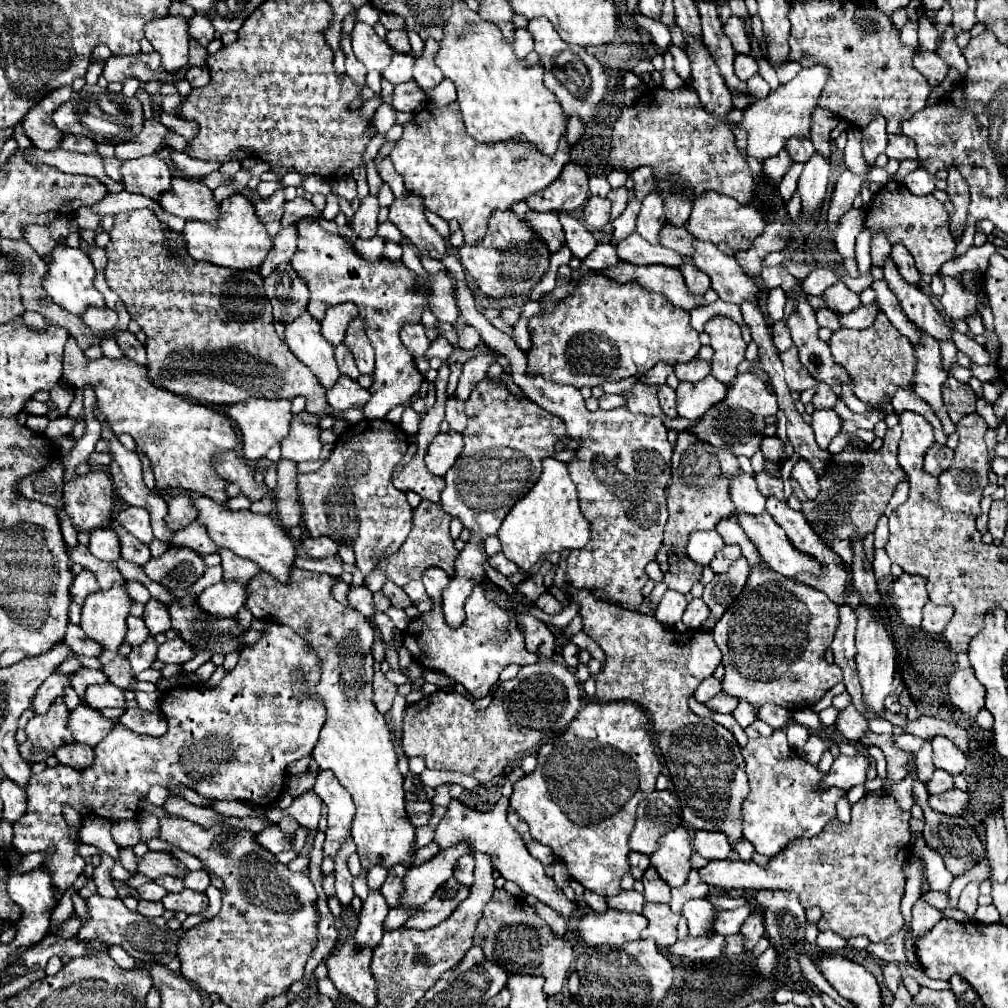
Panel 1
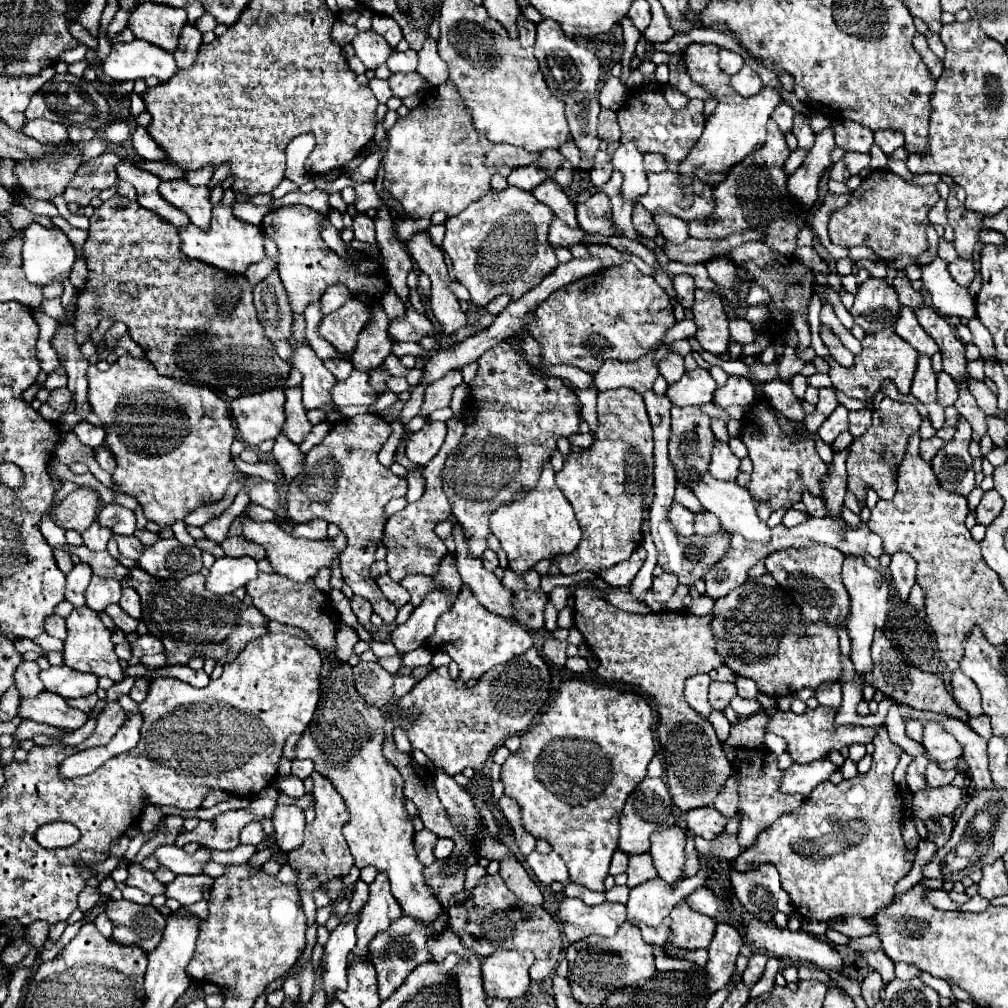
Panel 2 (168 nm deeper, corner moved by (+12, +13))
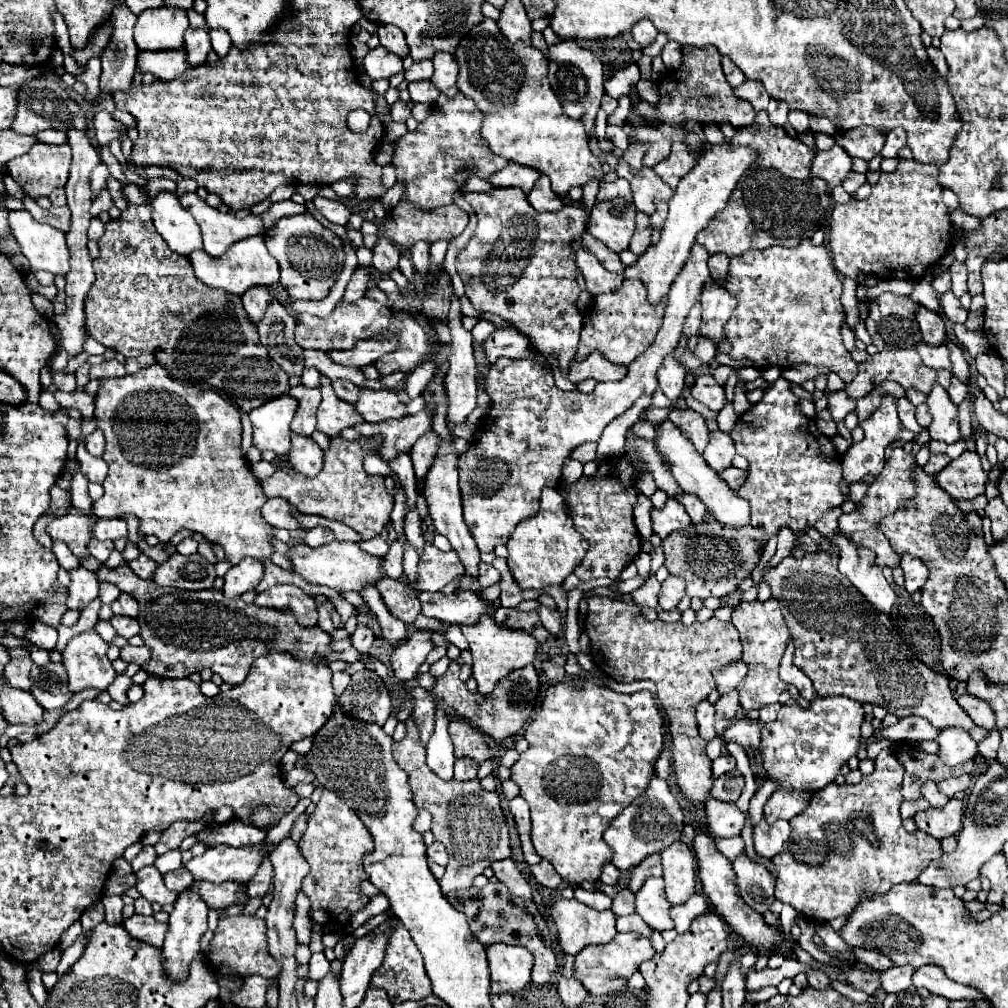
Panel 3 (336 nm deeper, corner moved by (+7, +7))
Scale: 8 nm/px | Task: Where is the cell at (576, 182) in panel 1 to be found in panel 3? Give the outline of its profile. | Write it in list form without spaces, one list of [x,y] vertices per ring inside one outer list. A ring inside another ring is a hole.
[[[505,165],[501,171],[497,171],[493,177],[487,179],[493,187],[519,187],[523,193],[529,193],[533,183],[537,181],[537,173],[533,169],[525,169],[523,165]]]

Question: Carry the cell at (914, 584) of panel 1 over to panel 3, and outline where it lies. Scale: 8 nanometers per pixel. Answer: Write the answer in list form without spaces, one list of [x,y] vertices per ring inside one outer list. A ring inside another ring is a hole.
[[[903,555],[901,557],[901,569],[905,571],[905,589],[907,589],[907,593],[915,593],[925,585],[929,573],[927,573],[927,567],[923,565],[923,561],[919,557]]]

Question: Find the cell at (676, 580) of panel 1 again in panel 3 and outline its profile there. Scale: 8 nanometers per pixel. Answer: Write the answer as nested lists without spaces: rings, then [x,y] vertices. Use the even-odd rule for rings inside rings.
[[[779,377],[771,387],[765,389],[765,397],[751,405],[749,411],[745,411],[731,431],[731,437],[735,441],[737,453],[743,455],[749,461],[747,467],[747,479],[741,485],[741,489],[735,491],[741,499],[747,499],[751,505],[751,519],[745,527],[727,527],[719,523],[711,513],[707,513],[705,521],[697,527],[691,525],[687,529],[679,529],[677,533],[671,533],[663,541],[665,551],[665,567],[671,575],[679,575],[687,581],[687,595],[693,599],[707,599],[707,597],[725,597],[739,589],[743,579],[751,575],[755,565],[759,563],[757,551],[761,553],[767,545],[767,539],[779,533],[779,529],[789,527],[795,535],[805,533],[807,527],[813,527],[815,521],[827,513],[833,507],[839,507],[845,497],[841,493],[841,455],[837,453],[833,441],[825,437],[817,425],[815,419],[809,419],[799,409],[799,397],[791,391],[791,383]]]

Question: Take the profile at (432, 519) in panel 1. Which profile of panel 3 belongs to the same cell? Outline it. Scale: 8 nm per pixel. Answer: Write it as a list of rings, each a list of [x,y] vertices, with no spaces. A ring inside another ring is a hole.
[[[425,545],[419,559],[417,591],[441,591],[455,577],[465,575],[465,567],[455,551],[443,553],[435,545]]]

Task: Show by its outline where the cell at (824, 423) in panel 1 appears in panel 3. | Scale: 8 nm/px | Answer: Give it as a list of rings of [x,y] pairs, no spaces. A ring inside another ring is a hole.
[[[843,389],[829,393],[829,395],[827,395],[827,401],[829,401],[829,403],[827,403],[827,409],[829,409],[829,413],[831,413],[831,417],[833,417],[835,421],[845,419],[845,415],[851,413],[851,411],[855,411],[855,405],[857,405],[857,401],[851,399]]]

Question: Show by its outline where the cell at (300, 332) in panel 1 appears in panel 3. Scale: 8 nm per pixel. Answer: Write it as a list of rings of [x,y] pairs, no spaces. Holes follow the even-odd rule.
[[[325,375],[321,377],[321,393],[323,401],[317,411],[317,431],[325,433],[329,439],[335,439],[341,435],[343,429],[363,423],[363,417],[351,403],[337,399],[331,387],[331,379]]]

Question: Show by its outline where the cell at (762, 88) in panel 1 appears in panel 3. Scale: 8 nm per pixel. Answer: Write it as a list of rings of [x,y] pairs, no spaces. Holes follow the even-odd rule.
[[[743,81],[739,87],[733,89],[737,93],[737,97],[749,101],[753,105],[755,111],[761,111],[765,109],[765,105],[769,103],[769,93],[765,91],[763,83],[761,81]]]

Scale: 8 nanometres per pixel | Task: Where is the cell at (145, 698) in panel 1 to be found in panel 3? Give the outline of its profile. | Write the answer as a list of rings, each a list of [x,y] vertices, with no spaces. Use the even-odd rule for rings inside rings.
[[[95,629],[73,637],[63,651],[63,665],[69,675],[69,691],[79,693],[85,689],[107,691],[117,673],[105,657],[109,645],[97,637]]]

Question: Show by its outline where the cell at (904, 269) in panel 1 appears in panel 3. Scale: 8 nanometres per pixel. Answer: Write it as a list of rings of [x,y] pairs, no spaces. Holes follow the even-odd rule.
[[[921,307],[921,309],[917,311],[917,321],[919,321],[921,333],[923,333],[923,339],[925,339],[927,345],[937,347],[937,345],[943,345],[943,343],[947,341],[945,323],[943,323],[941,315],[931,313],[931,311],[927,311],[925,307]]]

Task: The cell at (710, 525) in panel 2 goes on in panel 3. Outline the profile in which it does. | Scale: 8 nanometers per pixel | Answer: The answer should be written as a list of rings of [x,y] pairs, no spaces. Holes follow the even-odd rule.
[[[679,493],[675,495],[675,499],[685,507],[687,515],[691,517],[691,521],[697,525],[697,521],[703,521],[705,519],[705,513],[707,513],[707,507],[703,505],[703,501],[693,495],[693,493]]]

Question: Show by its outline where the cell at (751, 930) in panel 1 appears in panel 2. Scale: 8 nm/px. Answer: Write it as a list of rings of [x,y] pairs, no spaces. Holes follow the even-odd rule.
[[[720,921],[716,925],[714,939],[708,947],[710,959],[706,963],[706,971],[710,977],[710,981],[708,981],[710,993],[714,993],[716,989],[724,987],[730,981],[742,943],[744,943],[744,939],[734,925],[730,925],[726,921]]]

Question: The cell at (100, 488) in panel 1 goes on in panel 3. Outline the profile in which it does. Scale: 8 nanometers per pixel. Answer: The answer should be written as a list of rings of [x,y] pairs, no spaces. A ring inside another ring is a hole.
[[[71,509],[69,515],[53,519],[47,525],[47,533],[53,541],[63,541],[77,559],[85,559],[89,557],[89,539],[93,537],[91,525],[93,517],[85,517],[77,509]]]

